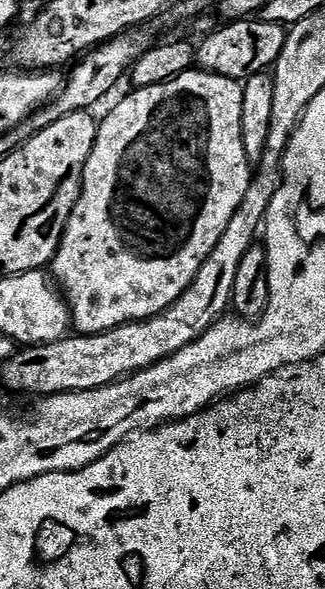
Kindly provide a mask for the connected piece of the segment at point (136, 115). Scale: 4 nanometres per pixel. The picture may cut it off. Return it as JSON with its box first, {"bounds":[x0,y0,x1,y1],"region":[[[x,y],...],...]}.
{"bounds":[52,70,252,336],"region":[[[191,70],[162,84],[134,88],[131,93],[131,96],[124,97],[106,117],[101,117],[92,154],[88,154],[88,162],[84,166],[82,193],[68,218],[68,226],[52,261],[52,276],[60,285],[64,299],[70,306],[73,327],[79,333],[88,336],[94,336],[97,332],[107,332],[122,324],[133,324],[135,320],[150,320],[174,305],[194,281],[208,254],[212,254],[212,250],[220,242],[228,222],[232,222],[232,214],[236,214],[240,202],[244,202],[244,194],[248,194],[248,186],[252,179],[252,161],[244,150],[240,122],[240,114],[244,114],[244,94],[239,81],[219,76],[216,72]]]}

